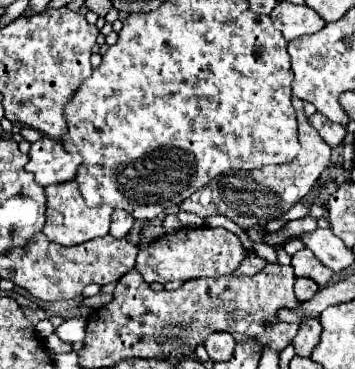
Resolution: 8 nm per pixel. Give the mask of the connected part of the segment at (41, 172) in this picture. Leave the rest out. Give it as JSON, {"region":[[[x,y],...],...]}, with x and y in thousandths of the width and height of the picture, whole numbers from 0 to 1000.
{"region":[[[118,371],[90,388],[79,425],[85,436],[68,458],[96,469],[101,496],[118,507],[203,491],[225,453],[225,420],[180,409],[180,398],[141,371]]]}

